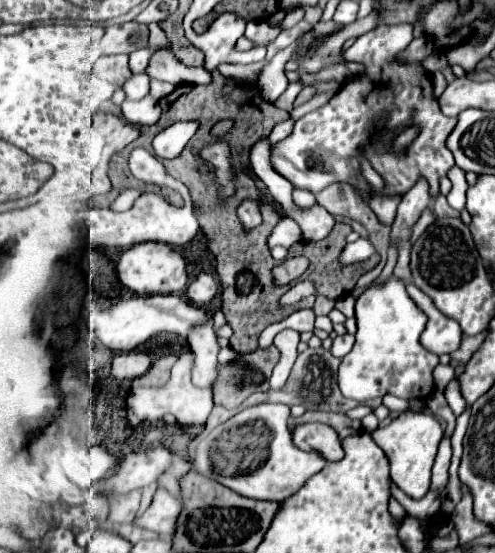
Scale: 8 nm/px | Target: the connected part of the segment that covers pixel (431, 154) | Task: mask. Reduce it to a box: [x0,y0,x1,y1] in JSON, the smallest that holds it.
[270,23,456,199]

